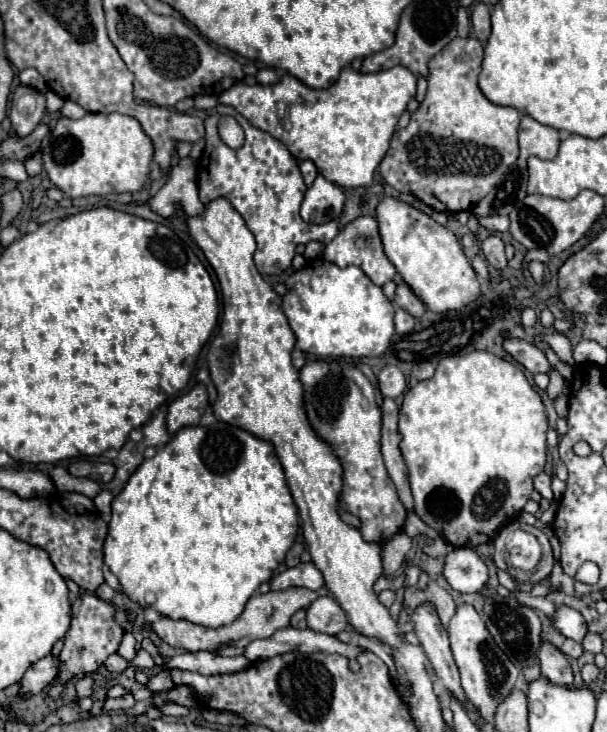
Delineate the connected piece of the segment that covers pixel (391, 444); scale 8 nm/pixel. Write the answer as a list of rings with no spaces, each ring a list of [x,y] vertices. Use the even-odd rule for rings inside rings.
[[[385,398],[381,412],[383,412],[381,452],[385,458],[385,466],[387,466],[389,478],[393,480],[393,484],[397,488],[401,504],[409,512],[413,512],[415,508],[413,508],[413,496],[411,496],[411,488],[409,488],[409,472],[407,472],[407,466],[405,466],[401,450],[399,450],[401,434],[397,430],[397,404],[391,398]]]

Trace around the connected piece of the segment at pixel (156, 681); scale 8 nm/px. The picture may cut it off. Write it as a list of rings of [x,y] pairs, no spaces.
[[[163,668],[159,674],[151,676],[151,680],[147,682],[147,688],[153,690],[153,692],[167,692],[167,690],[175,688],[175,684],[173,684],[173,680],[171,680],[171,674]]]

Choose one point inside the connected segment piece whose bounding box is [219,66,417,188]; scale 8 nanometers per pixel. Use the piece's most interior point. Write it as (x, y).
(345, 129)

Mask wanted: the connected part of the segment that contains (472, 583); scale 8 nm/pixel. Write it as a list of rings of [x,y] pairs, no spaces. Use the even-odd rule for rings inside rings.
[[[453,548],[445,556],[443,576],[457,592],[479,592],[489,580],[489,570],[473,548]]]

